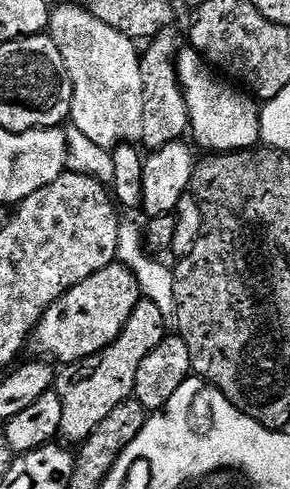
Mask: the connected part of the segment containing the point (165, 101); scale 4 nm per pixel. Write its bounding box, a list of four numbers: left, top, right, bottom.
[140,31,189,151]

